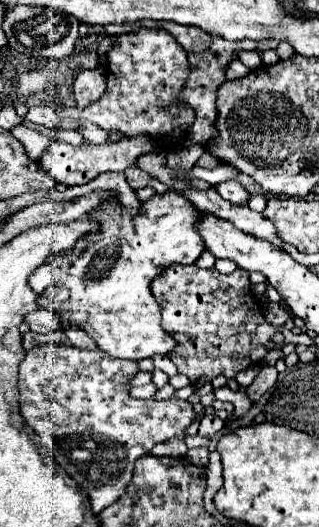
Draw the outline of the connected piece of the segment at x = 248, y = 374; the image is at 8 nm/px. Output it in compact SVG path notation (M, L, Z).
M258 364L251 365L249 369L246 369L245 371L240 371L239 373L237 373L235 380L240 386L246 388L253 382L253 379L255 379L259 371L260 371L260 366Z

